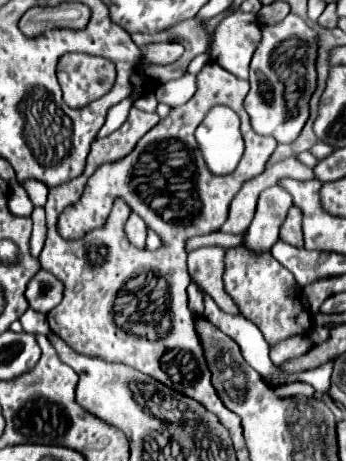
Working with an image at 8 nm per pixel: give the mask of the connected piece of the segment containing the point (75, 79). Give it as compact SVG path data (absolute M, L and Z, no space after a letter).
M66 53L58 61L58 83L68 105L80 107L110 91L116 71L114 63L86 53Z

